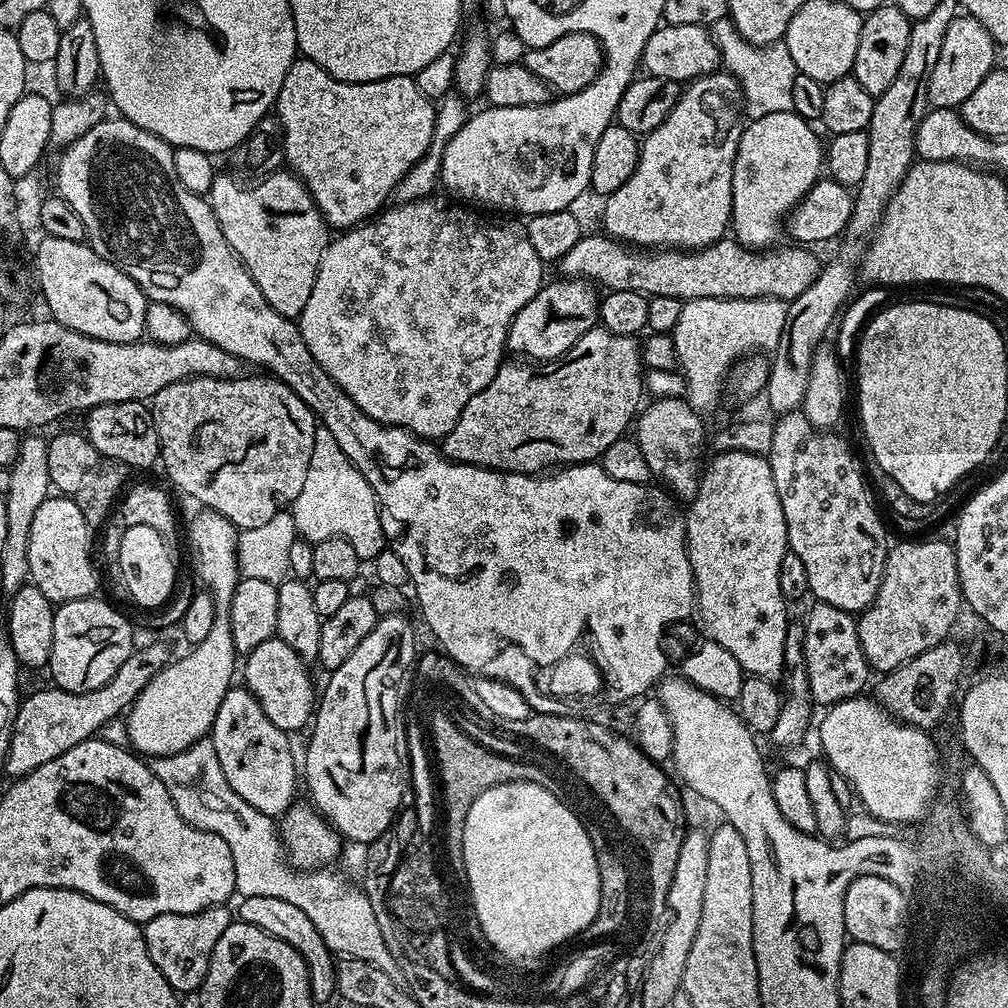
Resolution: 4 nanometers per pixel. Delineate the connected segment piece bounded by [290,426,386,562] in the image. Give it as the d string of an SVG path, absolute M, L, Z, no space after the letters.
M317 427L310 439L314 442L314 448L307 453L308 469L302 472L306 482L303 483L302 492L290 505L297 533L308 542L331 536L346 538L362 562L382 555L386 552L384 527L380 521L380 506L370 482L362 478L362 474L352 465L352 459L342 454L342 446L338 446L330 430Z

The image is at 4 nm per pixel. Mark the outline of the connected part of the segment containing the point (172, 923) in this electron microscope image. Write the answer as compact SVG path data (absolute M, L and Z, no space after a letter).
M198 912L190 914L162 914L147 921L142 928L148 953L158 970L166 978L166 982L177 993L192 992L203 985L208 975L208 963L212 957L214 946L214 922L204 922L198 918Z

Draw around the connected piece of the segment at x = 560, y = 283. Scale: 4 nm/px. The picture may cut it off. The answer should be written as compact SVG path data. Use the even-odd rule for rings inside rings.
M587 278L561 279L549 279L518 311L508 331L507 347L511 351L513 348L516 352L525 352L536 360L560 358L571 353L576 341L587 331L597 327L602 299L601 293L596 293L597 285Z

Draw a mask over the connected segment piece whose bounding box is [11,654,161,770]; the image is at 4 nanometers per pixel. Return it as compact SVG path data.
M156 654L144 658L134 670L124 672L124 680L116 680L117 672L93 692L63 692L61 688L48 686L45 692L25 695L16 709L16 726L12 733L12 758L20 762L23 769L31 770L42 766L46 760L56 760L66 750L78 746L84 740L93 739L103 724L108 724L116 715L131 708L132 704L146 690L146 686L160 672Z

